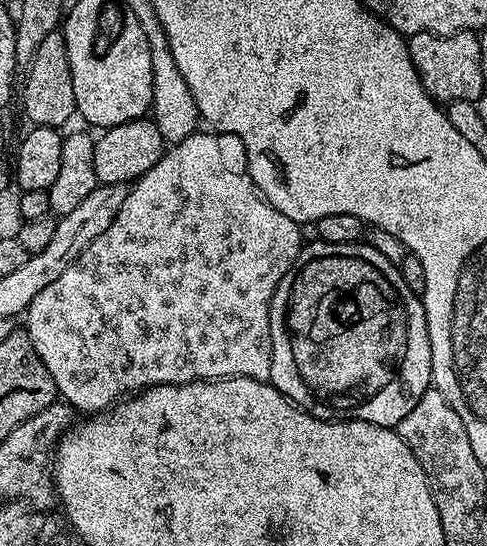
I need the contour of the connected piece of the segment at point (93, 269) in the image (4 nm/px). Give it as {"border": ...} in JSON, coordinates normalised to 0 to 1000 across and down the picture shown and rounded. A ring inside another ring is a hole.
{"border":[[[405,240],[382,255],[359,260],[359,264],[339,278],[337,286],[331,288],[322,302],[308,306],[308,313],[300,313],[292,322],[281,324],[275,337],[265,344],[259,364],[251,372],[251,379],[242,386],[234,408],[226,408],[226,416],[218,416],[218,423],[209,423],[209,430],[201,430],[201,438],[193,438],[193,445],[185,445],[185,452],[177,452],[177,460],[168,460],[160,467],[160,474],[152,482],[144,482],[144,489],[136,489],[136,496],[127,496],[127,504],[119,504],[119,511],[111,511],[111,518],[103,518],[103,526],[86,526],[86,533],[78,533],[78,540],[70,540],[70,548],[57,557],[53,568],[53,582],[57,581],[53,608],[57,619],[66,623],[70,643],[86,658],[94,679],[103,679],[103,687],[115,703],[117,722],[121,722],[138,740],[146,742],[150,751],[164,755],[166,749],[166,758],[187,760],[220,751],[257,723],[277,723],[298,712],[306,712],[310,705],[380,705],[392,698],[441,698],[464,690],[520,690],[532,698],[550,698],[554,692],[554,665],[559,663],[559,630],[554,628],[554,555],[559,553],[559,542],[571,526],[571,518],[583,509],[587,496],[595,496],[595,489],[608,478],[608,471],[618,460],[618,414],[610,410],[610,407],[595,403],[587,394],[573,390],[561,375],[552,375],[550,370],[534,359],[534,348],[528,346],[524,335],[517,332],[517,322],[509,311],[505,269],[497,262],[497,255],[489,255],[489,247],[480,247],[478,244],[425,242],[427,244]]]}

